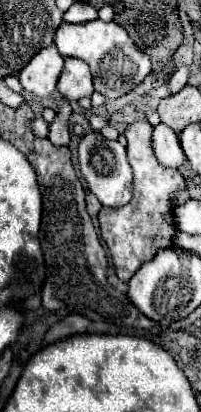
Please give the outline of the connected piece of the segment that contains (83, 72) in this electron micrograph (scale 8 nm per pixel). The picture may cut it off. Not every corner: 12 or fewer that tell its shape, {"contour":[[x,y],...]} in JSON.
{"contour":[[66,59],[58,91],[68,101],[94,93],[88,63]]}

